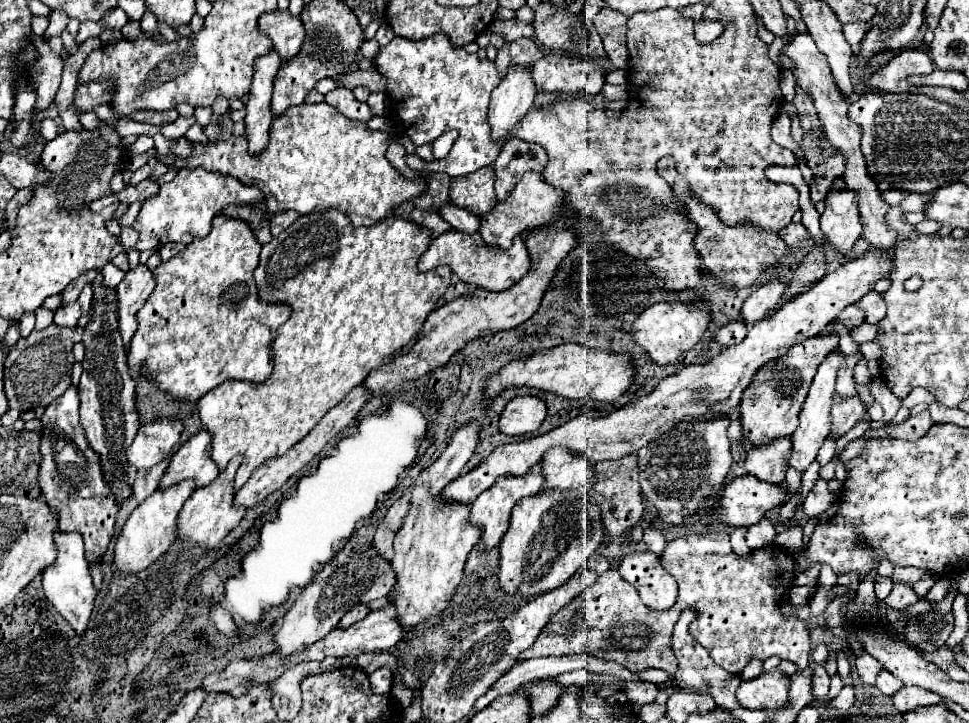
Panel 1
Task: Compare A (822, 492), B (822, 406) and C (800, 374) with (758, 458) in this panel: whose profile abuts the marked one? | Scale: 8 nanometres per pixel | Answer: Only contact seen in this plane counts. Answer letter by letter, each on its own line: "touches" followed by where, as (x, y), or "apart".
A: apart
B: touches (789, 453)
C: touches (771, 441)

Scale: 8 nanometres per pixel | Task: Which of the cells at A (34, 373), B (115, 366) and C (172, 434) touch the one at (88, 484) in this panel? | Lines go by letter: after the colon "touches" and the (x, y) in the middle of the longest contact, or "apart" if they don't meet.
A: touches (55, 399)
B: touches (94, 450)
C: apart

